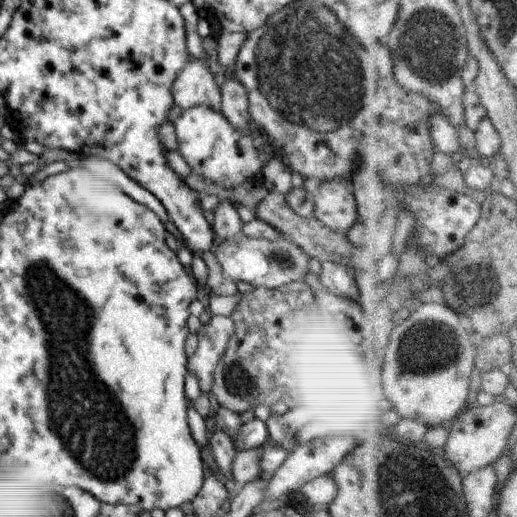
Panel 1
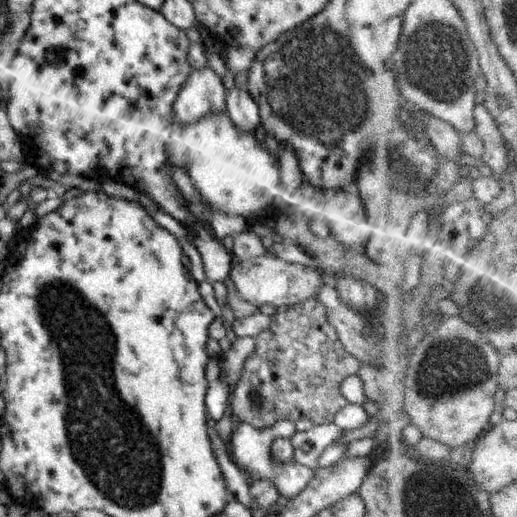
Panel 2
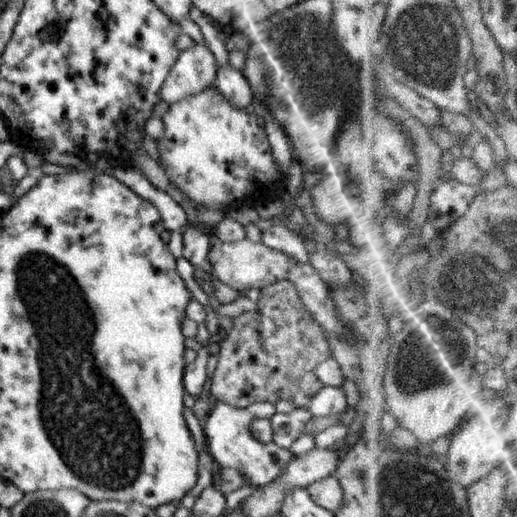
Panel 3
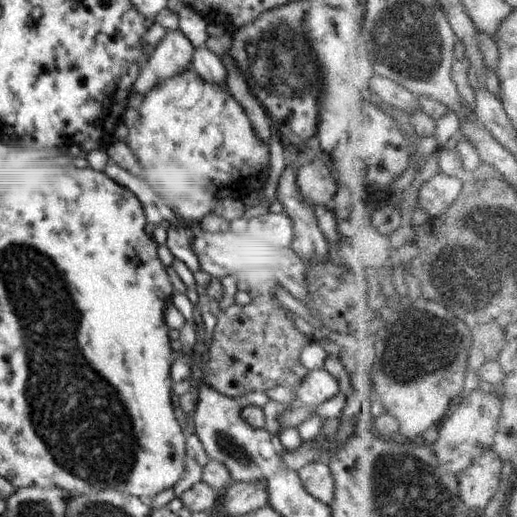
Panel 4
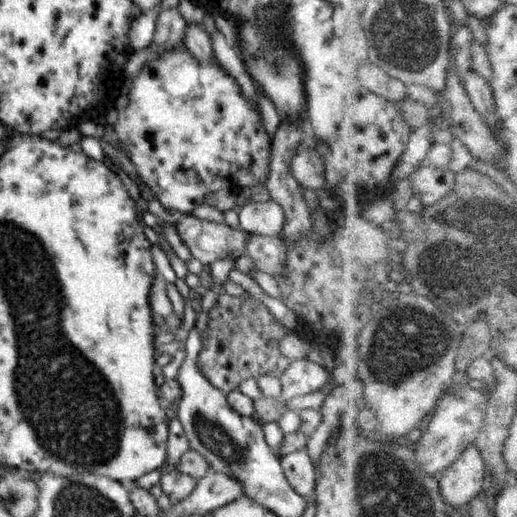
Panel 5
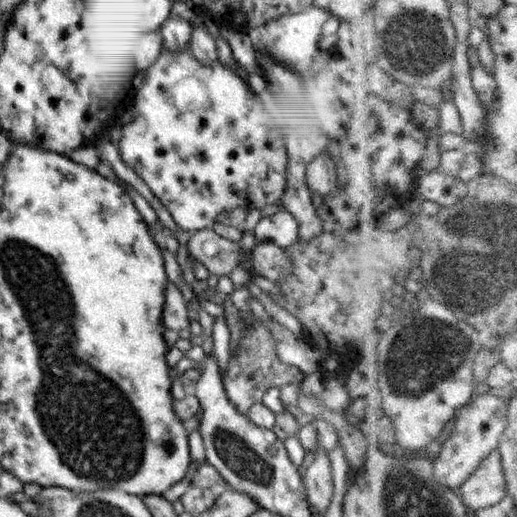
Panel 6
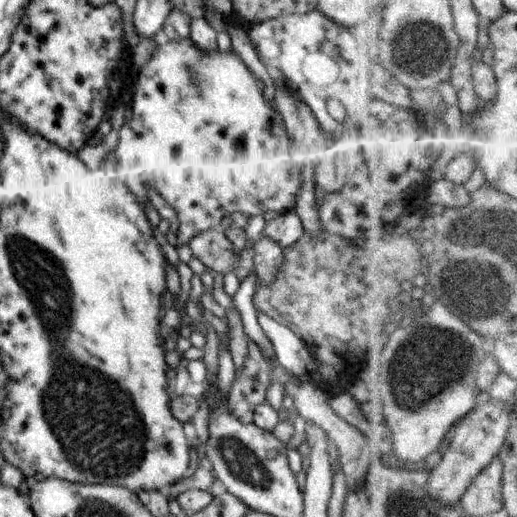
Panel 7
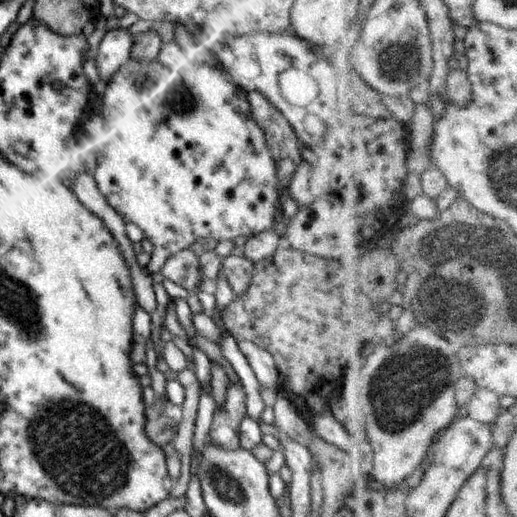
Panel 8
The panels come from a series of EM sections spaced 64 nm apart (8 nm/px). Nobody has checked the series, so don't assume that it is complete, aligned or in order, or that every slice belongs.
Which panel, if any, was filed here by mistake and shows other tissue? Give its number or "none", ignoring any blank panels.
none

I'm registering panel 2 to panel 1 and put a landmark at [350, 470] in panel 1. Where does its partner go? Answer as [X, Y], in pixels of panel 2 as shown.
[375, 489]

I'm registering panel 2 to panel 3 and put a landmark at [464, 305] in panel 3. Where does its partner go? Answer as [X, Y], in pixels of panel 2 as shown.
[487, 326]

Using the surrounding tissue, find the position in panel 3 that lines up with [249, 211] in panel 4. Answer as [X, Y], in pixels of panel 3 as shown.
[264, 222]

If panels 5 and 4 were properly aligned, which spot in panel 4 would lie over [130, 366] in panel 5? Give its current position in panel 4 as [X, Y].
[143, 380]

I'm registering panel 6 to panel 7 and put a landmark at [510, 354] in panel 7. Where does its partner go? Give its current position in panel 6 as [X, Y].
[505, 345]

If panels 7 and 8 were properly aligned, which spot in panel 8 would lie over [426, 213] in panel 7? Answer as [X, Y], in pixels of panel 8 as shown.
[402, 228]

